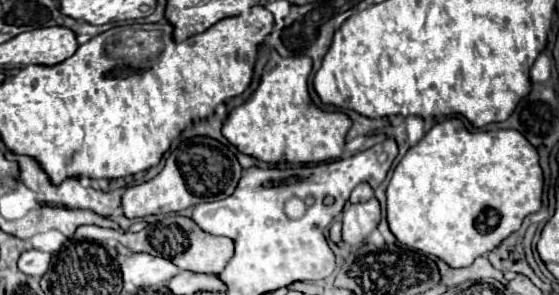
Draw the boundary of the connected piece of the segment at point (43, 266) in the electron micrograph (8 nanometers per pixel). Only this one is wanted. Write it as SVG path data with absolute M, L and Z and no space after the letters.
M28 249L18 259L18 269L32 277L42 277L50 267L50 253L40 249Z

